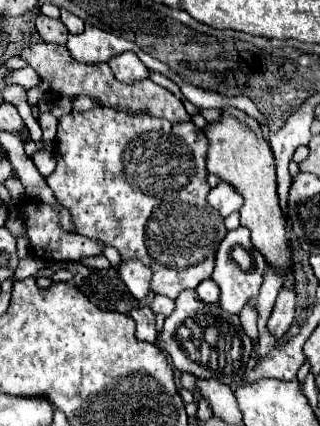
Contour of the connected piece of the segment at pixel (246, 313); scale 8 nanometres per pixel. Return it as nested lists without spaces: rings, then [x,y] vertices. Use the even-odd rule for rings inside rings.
[[[247,304],[247,306],[239,312],[239,318],[241,318],[243,330],[249,334],[249,338],[253,340],[253,344],[257,344],[257,342],[259,342],[259,334],[257,334],[257,310]]]

